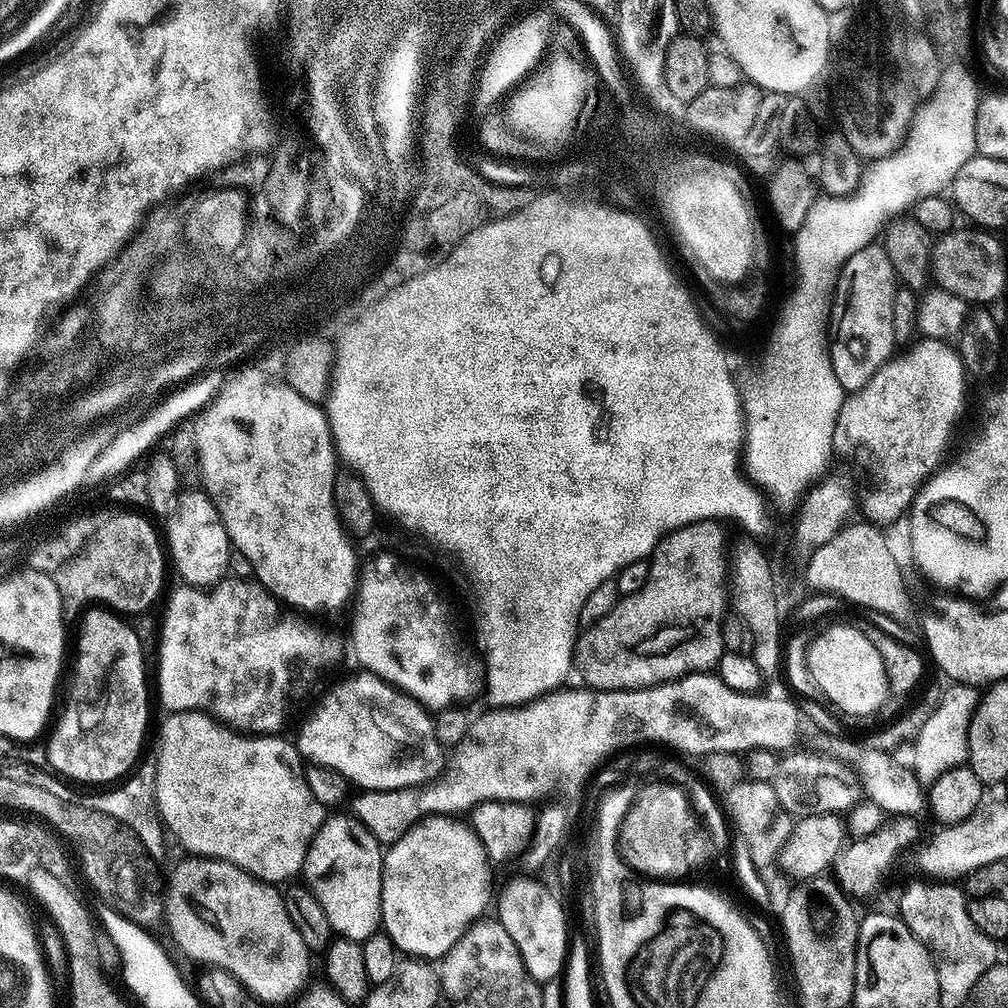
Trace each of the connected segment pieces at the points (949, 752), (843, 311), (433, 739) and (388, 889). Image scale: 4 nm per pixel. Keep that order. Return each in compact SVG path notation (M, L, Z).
M955 682L947 685L941 694L938 708L922 724L918 735L893 750L896 764L913 772L923 786L933 784L946 769L963 765L968 756L970 718L979 697L979 689L973 685Z
M873 242L853 254L842 266L840 277L836 279L834 295L830 301L830 339L828 357L834 368L834 378L844 388L845 393L856 392L882 365L893 359L898 345L894 338L894 304L898 281L890 258L879 243Z
M356 670L353 676L325 690L324 697L301 722L300 733L294 736L294 743L305 761L321 764L342 774L349 785L357 789L389 792L399 788L417 788L420 784L431 784L446 768L446 748L441 744L432 721L429 709L413 696L406 695L393 684L387 684L372 672Z
M427 816L406 830L398 842L387 845L384 852L380 922L397 953L405 957L439 961L487 908L489 911L494 896L493 865L482 842L460 820Z

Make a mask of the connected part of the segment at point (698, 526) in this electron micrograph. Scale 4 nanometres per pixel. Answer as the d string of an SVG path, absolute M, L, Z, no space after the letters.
M699 520L660 537L648 560L648 577L642 590L620 596L606 618L579 633L574 664L578 672L580 668L583 683L589 689L627 692L633 688L652 688L690 672L708 672L719 665L724 652L722 630L730 608L730 546L724 527L718 520Z

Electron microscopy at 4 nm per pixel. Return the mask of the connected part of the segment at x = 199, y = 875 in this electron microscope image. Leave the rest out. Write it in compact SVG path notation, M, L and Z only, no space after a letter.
M206 856L184 859L188 860L173 870L172 877L167 877L164 893L164 920L173 942L200 966L221 968L234 974L234 978L238 978L238 982L242 982L242 986L246 986L261 1005L295 1001L309 987L308 975L312 972L313 957L306 942L302 942L302 934L294 930L290 914L286 914L281 889L275 884L257 880L246 870L225 860L210 860Z

